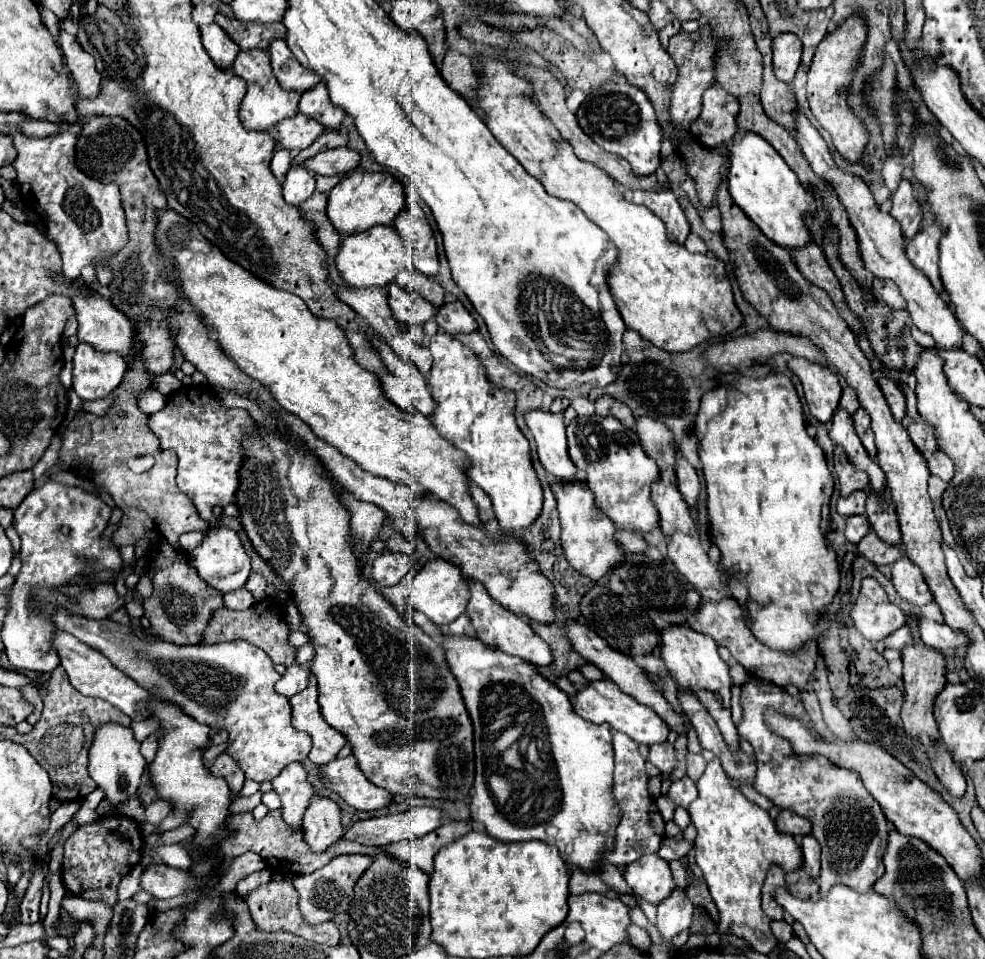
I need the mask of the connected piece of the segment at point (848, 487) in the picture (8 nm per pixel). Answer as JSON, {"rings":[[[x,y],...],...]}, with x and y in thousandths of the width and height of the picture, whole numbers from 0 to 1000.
{"rings":[[[850,467],[848,471],[848,492],[854,505],[854,517],[862,517],[868,511],[876,511],[882,505],[882,496],[878,496],[878,492],[866,488],[866,484],[862,484],[862,478],[858,475],[856,469]]]}

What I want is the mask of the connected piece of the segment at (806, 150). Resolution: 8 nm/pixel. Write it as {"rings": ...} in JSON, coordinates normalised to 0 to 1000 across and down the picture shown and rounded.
{"rings":[[[809,117],[807,119],[807,131],[809,136],[805,136],[807,140],[807,146],[811,148],[817,165],[821,167],[825,179],[829,184],[836,184],[840,190],[846,192],[852,209],[856,211],[858,219],[860,219],[860,225],[862,225],[862,231],[864,236],[868,238],[870,242],[870,252],[872,252],[872,263],[874,263],[874,269],[876,269],[876,275],[878,279],[890,288],[890,290],[903,290],[907,292],[917,311],[921,313],[921,325],[925,327],[925,336],[935,344],[935,346],[941,346],[947,350],[949,355],[949,361],[951,365],[968,365],[968,363],[976,363],[978,359],[978,342],[974,340],[974,336],[970,334],[970,325],[965,321],[965,317],[961,317],[959,313],[955,313],[949,304],[949,300],[943,296],[943,290],[937,286],[937,284],[931,284],[931,279],[927,279],[927,275],[923,275],[923,269],[919,267],[919,248],[917,248],[917,242],[915,242],[915,236],[911,234],[911,229],[907,229],[907,225],[903,225],[901,221],[894,221],[890,211],[886,209],[886,202],[884,198],[880,196],[880,192],[870,186],[868,181],[864,179],[858,179],[854,177],[838,146],[834,144],[834,140],[823,131],[823,127],[819,125],[817,119]]]}

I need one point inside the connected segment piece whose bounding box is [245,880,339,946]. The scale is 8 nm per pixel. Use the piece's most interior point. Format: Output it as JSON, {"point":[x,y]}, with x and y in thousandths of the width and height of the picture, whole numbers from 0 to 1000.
{"point":[278,945]}

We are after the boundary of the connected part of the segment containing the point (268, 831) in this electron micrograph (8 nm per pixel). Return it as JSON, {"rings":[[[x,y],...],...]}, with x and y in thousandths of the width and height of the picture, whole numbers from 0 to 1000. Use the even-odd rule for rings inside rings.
{"rings":[[[273,847],[267,855],[257,855],[257,851],[251,849],[235,849],[235,853],[230,855],[232,863],[237,865],[237,872],[232,872],[232,876],[224,876],[224,891],[228,893],[228,897],[237,897],[249,888],[259,888],[263,891],[271,905],[275,909],[283,909],[283,911],[314,911],[318,907],[324,907],[326,903],[330,903],[338,893],[342,891],[373,891],[379,893],[383,888],[383,884],[375,884],[375,882],[366,882],[362,878],[352,878],[352,876],[342,876],[338,880],[338,884],[334,884],[328,891],[318,891],[314,888],[314,882],[308,876],[308,868],[306,865],[295,865],[293,861],[289,861],[285,847]]]}

